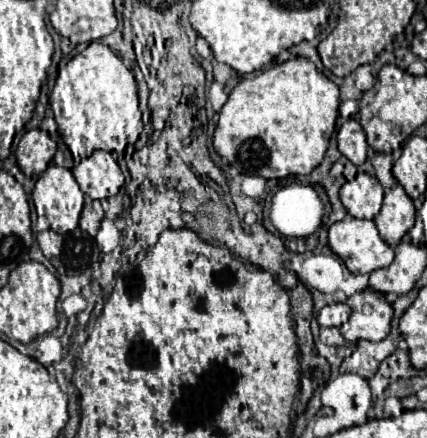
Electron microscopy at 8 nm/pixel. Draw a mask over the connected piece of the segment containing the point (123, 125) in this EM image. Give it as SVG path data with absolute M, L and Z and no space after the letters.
M92 42L84 52L76 54L64 68L60 68L50 94L50 106L75 164L94 150L124 152L142 132L142 112L138 108L134 74L102 42Z

